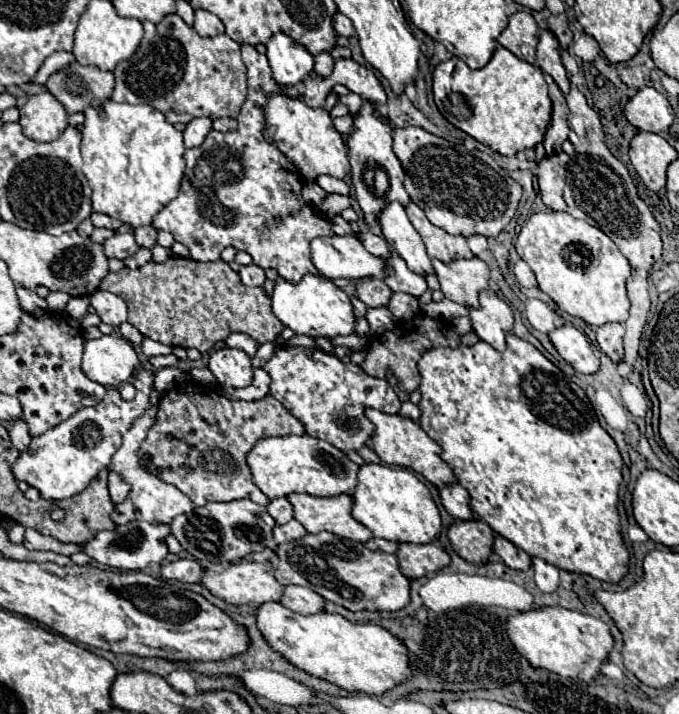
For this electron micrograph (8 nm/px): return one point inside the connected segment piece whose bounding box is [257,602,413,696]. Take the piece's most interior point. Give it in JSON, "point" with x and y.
{"point":[367,658]}

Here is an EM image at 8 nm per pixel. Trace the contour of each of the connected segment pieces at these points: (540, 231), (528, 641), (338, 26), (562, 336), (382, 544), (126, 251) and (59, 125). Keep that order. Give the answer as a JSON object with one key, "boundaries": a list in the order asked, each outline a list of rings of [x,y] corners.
{"boundaries":[[[[537,212],[521,228],[515,248],[535,272],[539,290],[551,296],[559,310],[591,326],[603,326],[607,322],[623,324],[629,318],[625,282],[631,274],[631,266],[599,228],[567,212]]],[[[543,606],[509,616],[505,630],[515,650],[533,668],[545,668],[559,676],[583,682],[591,682],[599,674],[601,664],[613,648],[613,636],[603,620],[561,606]]],[[[339,12],[333,16],[333,28],[335,28],[335,32],[337,32],[339,36],[345,36],[345,38],[349,38],[349,36],[355,34],[355,28],[353,28],[351,20],[345,18],[345,16],[339,14]]],[[[561,326],[549,332],[549,338],[561,358],[569,362],[581,374],[595,374],[599,370],[599,358],[591,350],[591,342],[575,326]]],[[[371,538],[369,542],[365,542],[365,546],[369,550],[381,550],[381,552],[389,552],[389,554],[397,552],[397,544],[391,540],[383,540],[383,538]]],[[[115,232],[111,238],[107,238],[103,242],[103,248],[105,248],[105,256],[107,258],[125,260],[127,256],[133,256],[139,246],[137,246],[137,242],[135,242],[135,238],[133,238],[131,232],[127,232],[127,234]]],[[[49,92],[29,96],[27,104],[21,108],[23,134],[35,142],[53,142],[67,128],[69,114],[63,104]]]]}

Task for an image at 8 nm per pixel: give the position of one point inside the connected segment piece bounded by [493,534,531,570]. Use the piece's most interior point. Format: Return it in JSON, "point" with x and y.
{"point":[514,558]}

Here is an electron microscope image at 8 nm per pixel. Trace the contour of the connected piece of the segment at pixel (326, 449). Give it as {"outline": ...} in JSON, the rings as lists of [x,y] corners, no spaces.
{"outline":[[[309,434],[267,436],[257,440],[247,454],[247,466],[253,474],[253,482],[267,498],[289,496],[291,492],[305,492],[313,496],[351,494],[357,484],[357,468],[359,468],[341,450]]]}

